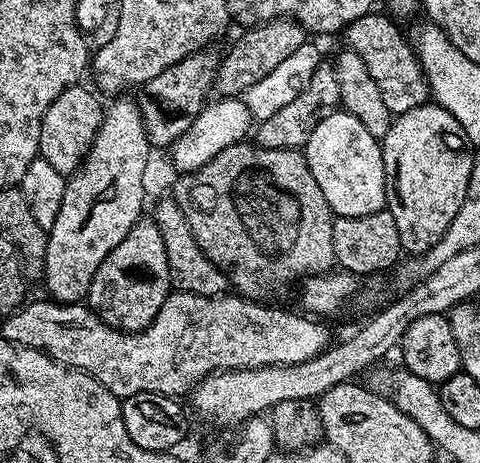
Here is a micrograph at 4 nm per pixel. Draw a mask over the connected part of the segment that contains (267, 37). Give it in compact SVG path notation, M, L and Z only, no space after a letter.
M278 17L275 21L266 21L242 30L243 34L231 45L231 50L222 54L219 70L215 76L214 92L219 97L239 97L247 92L253 83L261 83L273 67L280 65L284 59L289 59L293 51L297 51L305 43L305 30L286 17Z

